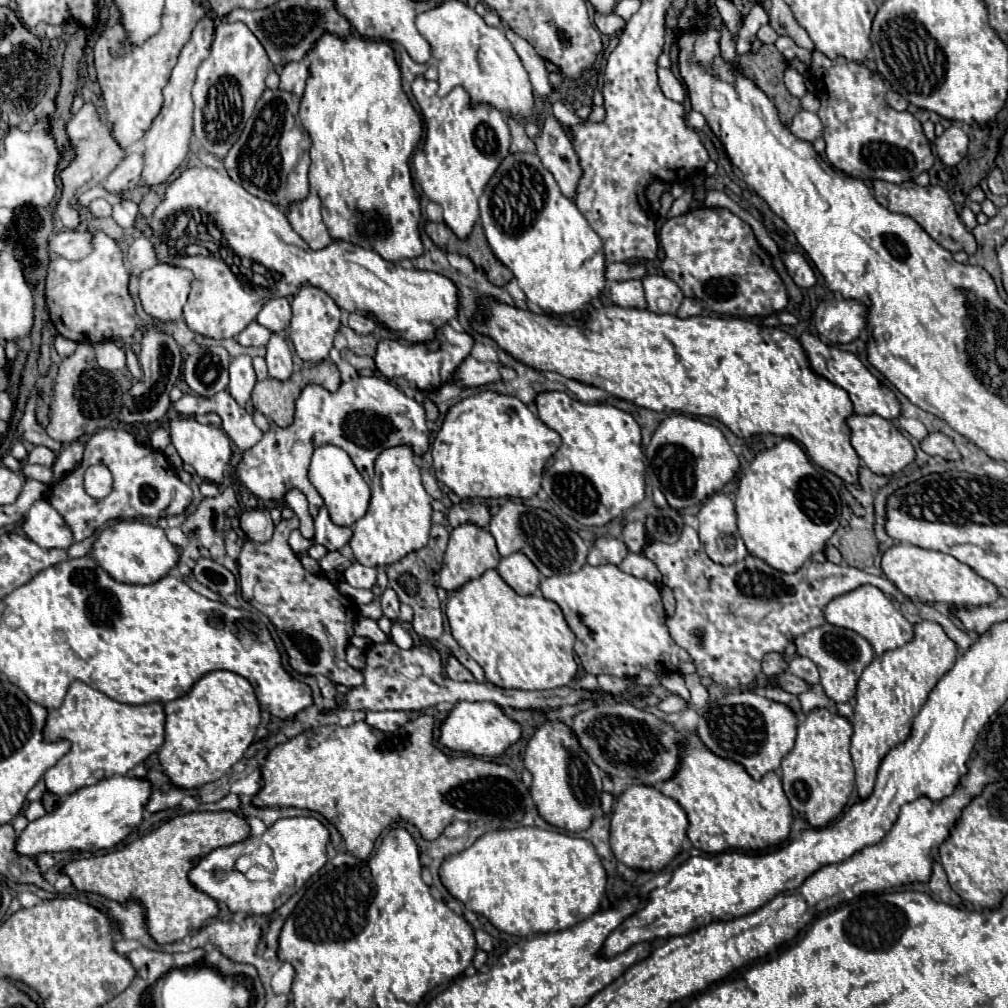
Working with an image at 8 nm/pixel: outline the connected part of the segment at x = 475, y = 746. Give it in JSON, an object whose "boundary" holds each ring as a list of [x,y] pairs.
{"boundary":[[[459,701],[449,719],[441,725],[441,743],[453,751],[465,751],[483,757],[501,755],[511,743],[521,737],[521,727],[503,715],[503,711],[489,701]]]}

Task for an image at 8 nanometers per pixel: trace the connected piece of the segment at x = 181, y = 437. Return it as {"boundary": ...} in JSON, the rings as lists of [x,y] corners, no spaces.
{"boundary":[[[175,415],[169,419],[169,431],[171,431],[171,439],[173,445],[179,453],[179,457],[185,463],[191,463],[195,467],[195,473],[211,483],[221,483],[225,477],[225,467],[229,463],[231,457],[231,441],[229,437],[213,425],[203,425],[199,421],[195,421],[193,417],[185,417],[185,415]]]}

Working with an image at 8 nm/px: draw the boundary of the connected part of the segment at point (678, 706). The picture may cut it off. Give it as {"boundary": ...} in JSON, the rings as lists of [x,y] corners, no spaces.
{"boundary":[[[670,695],[666,700],[662,700],[658,705],[658,709],[666,713],[674,713],[682,710],[687,705],[687,702],[679,696]]]}

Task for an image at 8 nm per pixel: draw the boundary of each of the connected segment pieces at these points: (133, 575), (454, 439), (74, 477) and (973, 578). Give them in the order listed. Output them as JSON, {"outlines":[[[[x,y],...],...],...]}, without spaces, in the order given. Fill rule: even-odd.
{"outlines":[[[[117,521],[113,527],[107,527],[97,535],[89,555],[97,561],[99,567],[103,567],[115,581],[121,581],[121,583],[155,583],[163,575],[167,575],[179,561],[179,551],[173,543],[167,541],[165,531],[141,521]]],[[[483,391],[449,407],[431,447],[433,469],[435,477],[461,499],[529,499],[541,489],[543,465],[559,445],[559,433],[533,415],[523,401],[497,391]]],[[[105,429],[95,433],[85,443],[83,461],[47,493],[47,501],[59,511],[59,515],[69,525],[73,539],[83,541],[97,527],[109,519],[161,519],[169,515],[179,515],[191,503],[191,487],[179,481],[175,469],[169,465],[161,451],[153,451],[135,441],[133,433],[119,429]],[[91,465],[105,465],[113,475],[113,491],[105,499],[93,499],[83,489],[83,473]]],[[[897,543],[891,549],[887,549],[881,557],[881,571],[883,575],[909,599],[919,599],[929,605],[943,601],[947,605],[955,607],[981,607],[989,605],[995,599],[999,599],[999,591],[993,583],[979,577],[971,567],[957,561],[951,555],[921,549],[915,545]]]]}

